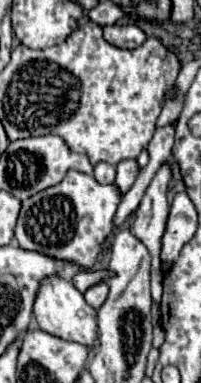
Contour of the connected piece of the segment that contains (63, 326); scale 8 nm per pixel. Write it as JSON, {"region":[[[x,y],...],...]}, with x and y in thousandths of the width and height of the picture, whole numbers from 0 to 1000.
{"region":[[[239,726],[219,731],[179,794],[169,794],[169,830],[199,862],[289,877],[338,893],[388,893],[418,898],[428,909],[478,914],[488,909],[488,846],[478,846],[478,809],[428,794],[418,768],[398,768],[348,736],[318,726]]]}

